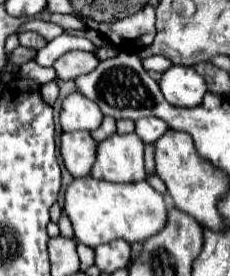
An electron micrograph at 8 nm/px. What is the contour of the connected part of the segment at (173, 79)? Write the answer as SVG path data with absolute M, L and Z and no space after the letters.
M173 65L169 67L161 81L161 91L165 99L175 107L197 107L207 93L205 79L193 71L193 67Z

